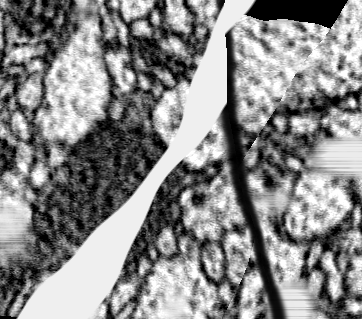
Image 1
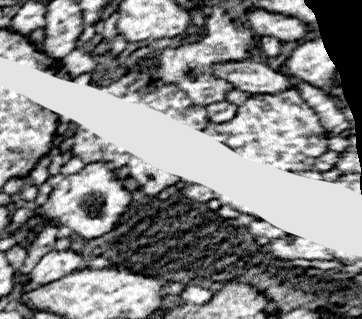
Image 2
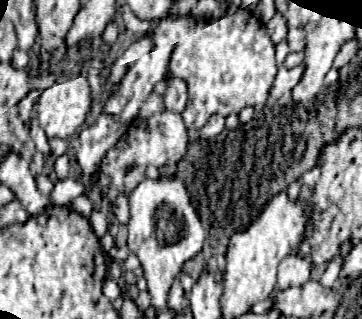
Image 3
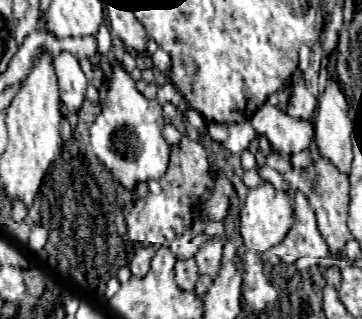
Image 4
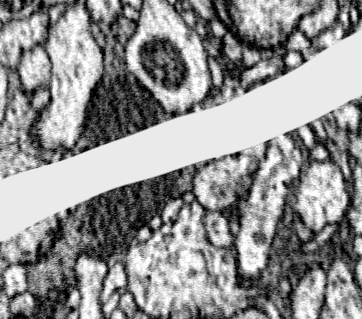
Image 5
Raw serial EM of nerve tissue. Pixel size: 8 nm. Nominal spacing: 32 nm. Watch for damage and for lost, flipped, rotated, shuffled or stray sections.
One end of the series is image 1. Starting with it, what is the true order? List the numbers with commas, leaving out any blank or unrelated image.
1, 2, 4, 3, 5

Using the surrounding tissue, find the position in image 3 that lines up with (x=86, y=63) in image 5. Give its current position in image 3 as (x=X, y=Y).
(x=243, y=255)

